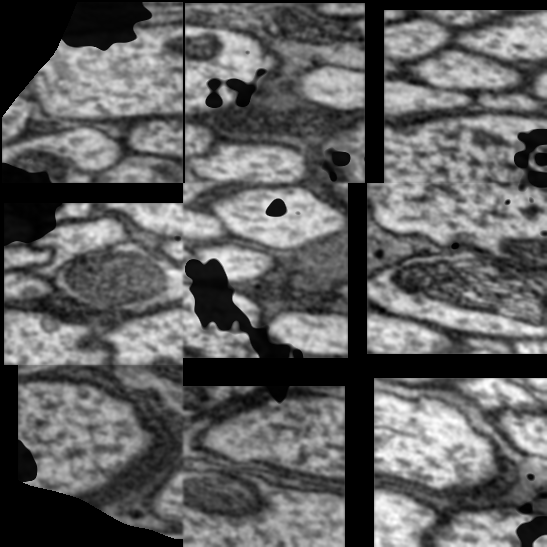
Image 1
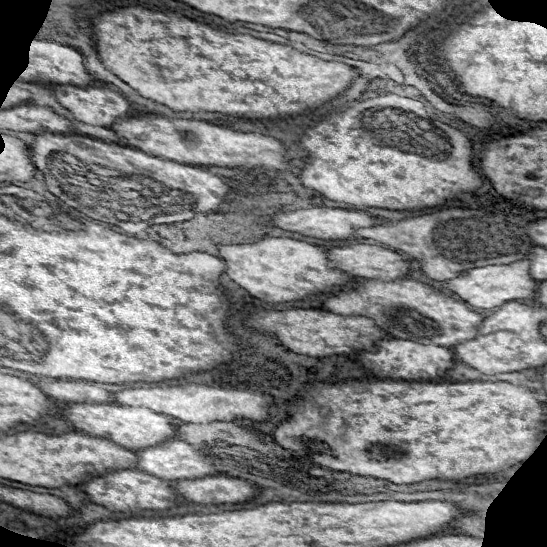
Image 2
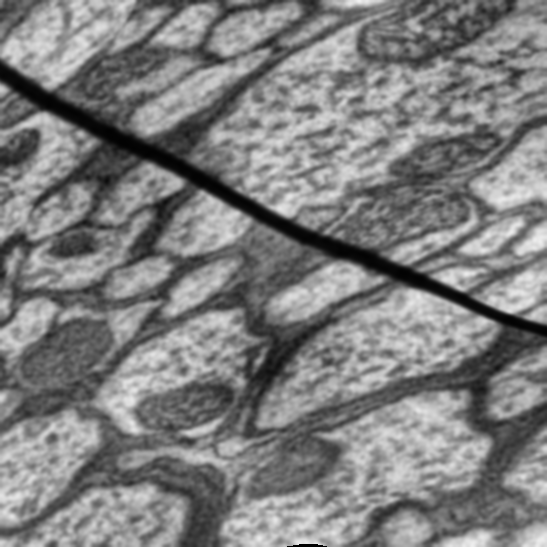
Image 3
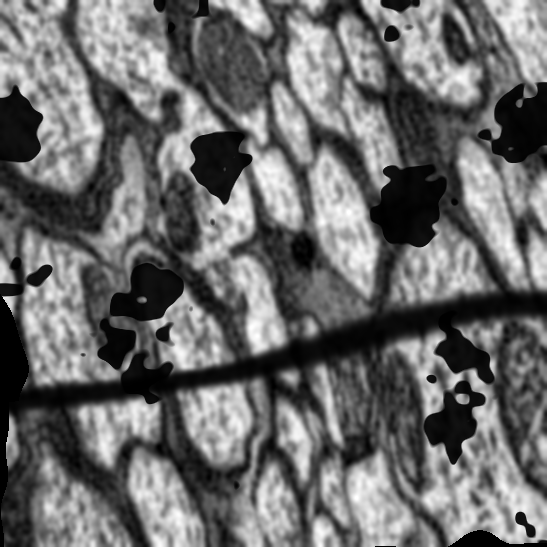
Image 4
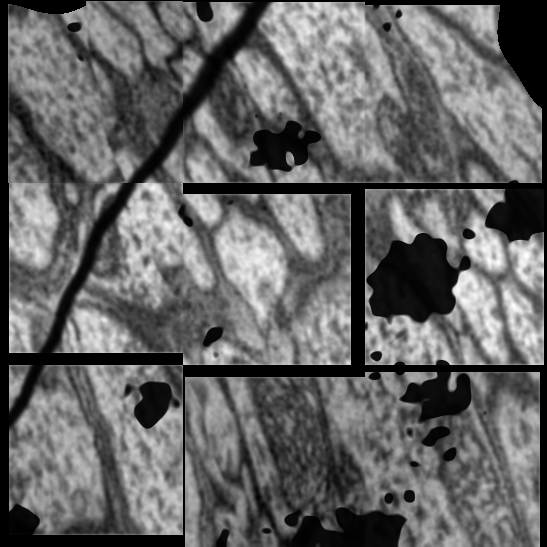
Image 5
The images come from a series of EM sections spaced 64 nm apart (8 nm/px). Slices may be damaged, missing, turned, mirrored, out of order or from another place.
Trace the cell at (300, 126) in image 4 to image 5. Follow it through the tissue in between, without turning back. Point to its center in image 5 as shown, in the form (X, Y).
(208, 176)

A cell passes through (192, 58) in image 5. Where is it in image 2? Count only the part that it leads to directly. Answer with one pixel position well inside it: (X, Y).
(488, 287)

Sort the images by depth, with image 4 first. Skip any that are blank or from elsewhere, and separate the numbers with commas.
4, 1, 3, 2, 5

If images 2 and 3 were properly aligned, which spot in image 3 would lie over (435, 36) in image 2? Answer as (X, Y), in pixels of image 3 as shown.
(209, 507)

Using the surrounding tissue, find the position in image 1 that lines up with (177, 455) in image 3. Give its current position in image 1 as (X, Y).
(170, 396)

